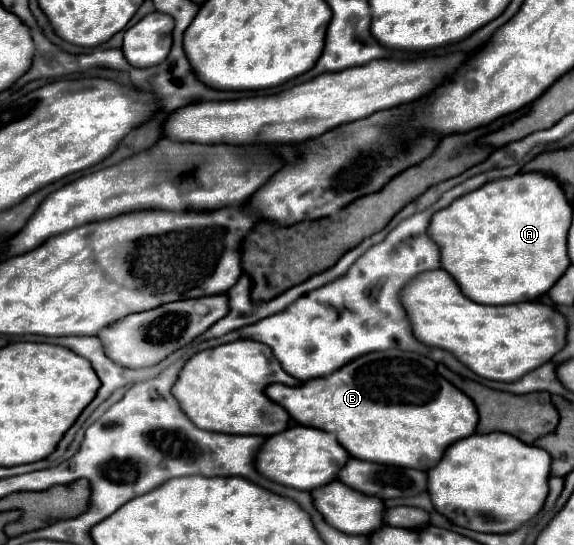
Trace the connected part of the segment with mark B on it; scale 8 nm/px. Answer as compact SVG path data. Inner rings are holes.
M369 352L329 376L307 380L299 386L269 384L265 392L271 400L281 404L299 424L307 424L311 428L333 434L353 458L375 460L377 464L395 464L403 468L419 468L427 472L439 462L439 456L443 456L443 452L453 442L471 436L479 420L471 398L467 398L461 390L457 390L443 376L439 376L435 368L437 366L431 358L417 352Z

